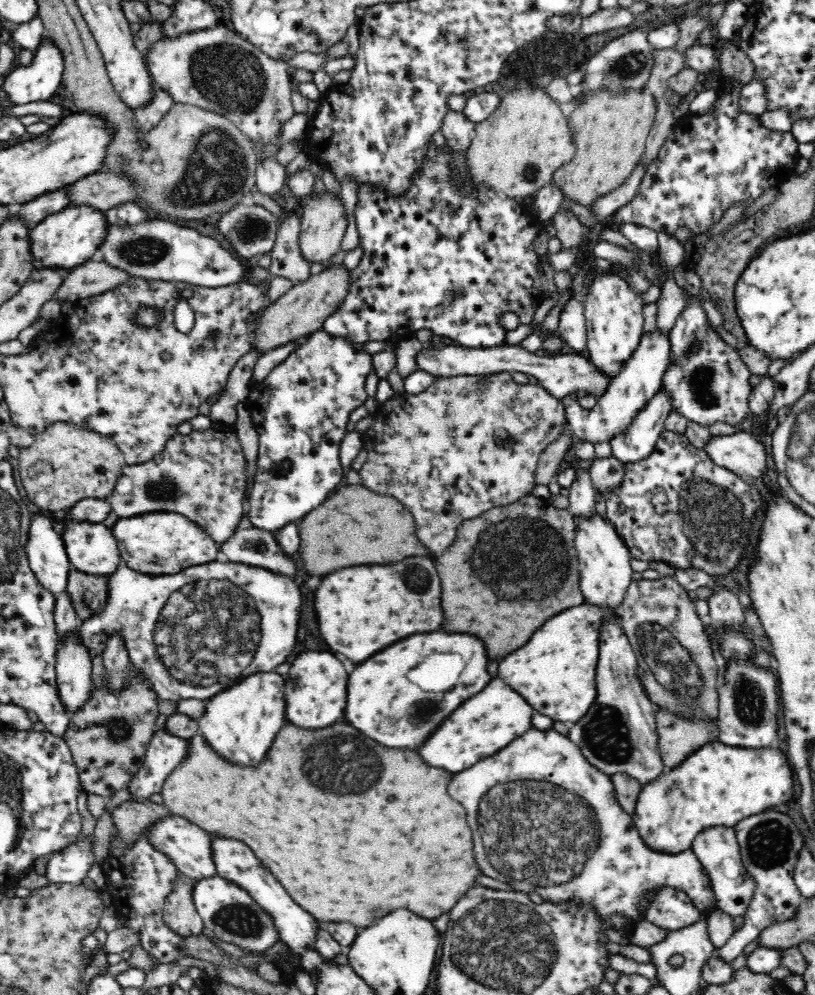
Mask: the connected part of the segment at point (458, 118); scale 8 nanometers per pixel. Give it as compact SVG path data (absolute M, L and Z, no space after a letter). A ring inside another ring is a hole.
M450 110L446 112L445 120L440 130L451 152L464 152L470 146L470 132L476 126L477 123L471 122L462 111Z

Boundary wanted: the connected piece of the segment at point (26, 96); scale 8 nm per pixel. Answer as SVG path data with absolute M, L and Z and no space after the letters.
M47 37L40 40L30 65L19 65L8 73L3 81L3 91L14 106L50 101L63 80L63 70L61 52Z

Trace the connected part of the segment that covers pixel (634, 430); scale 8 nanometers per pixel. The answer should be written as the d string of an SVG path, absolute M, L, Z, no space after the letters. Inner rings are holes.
M661 386L655 398L634 416L626 432L610 440L613 456L622 463L634 463L645 460L654 452L656 440L665 430L666 418L672 412L672 397Z

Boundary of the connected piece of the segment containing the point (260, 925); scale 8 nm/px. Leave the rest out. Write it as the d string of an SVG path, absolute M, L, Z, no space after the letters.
M220 876L196 881L192 889L193 903L202 917L204 927L210 928L223 942L240 946L251 954L261 955L276 946L280 935L272 917L253 898L234 882Z

